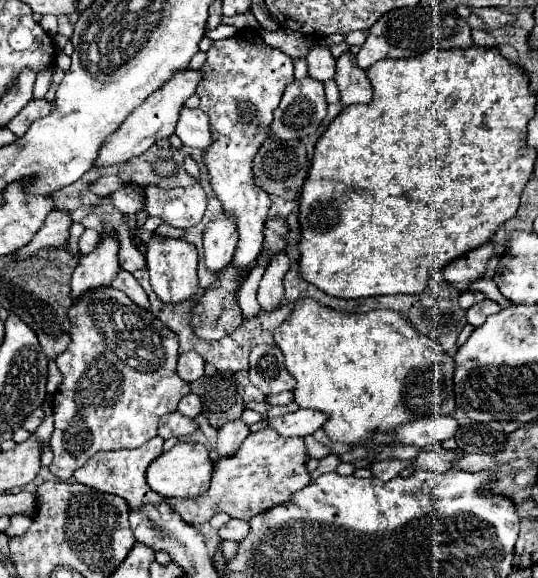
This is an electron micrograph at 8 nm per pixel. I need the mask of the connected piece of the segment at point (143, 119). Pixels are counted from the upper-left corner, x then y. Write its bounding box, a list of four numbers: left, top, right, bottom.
[94,69,200,167]

